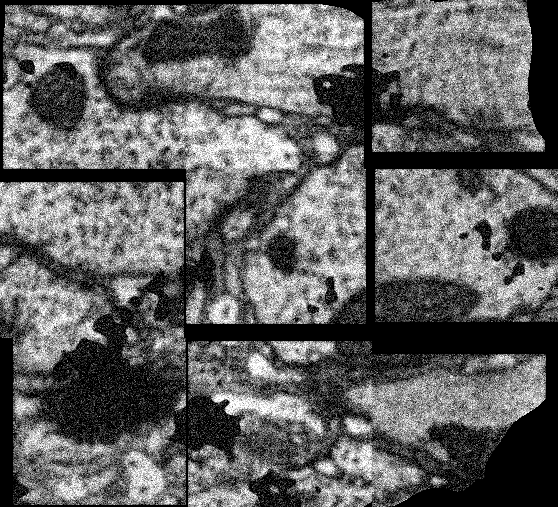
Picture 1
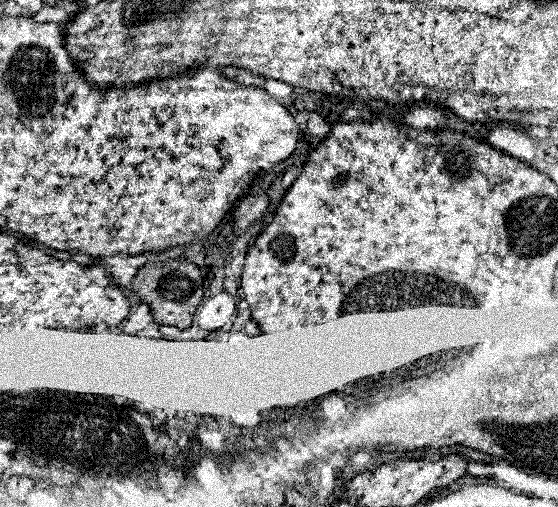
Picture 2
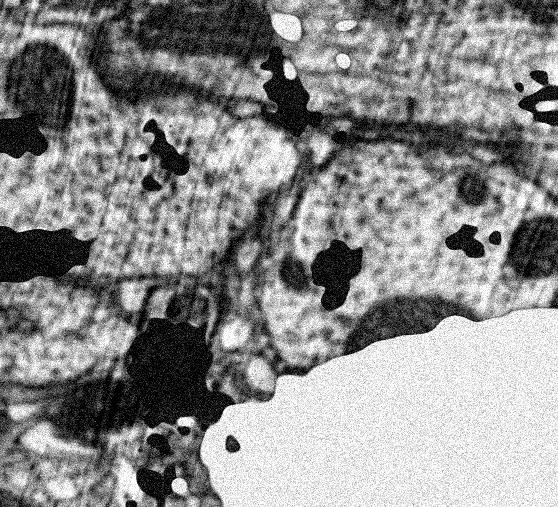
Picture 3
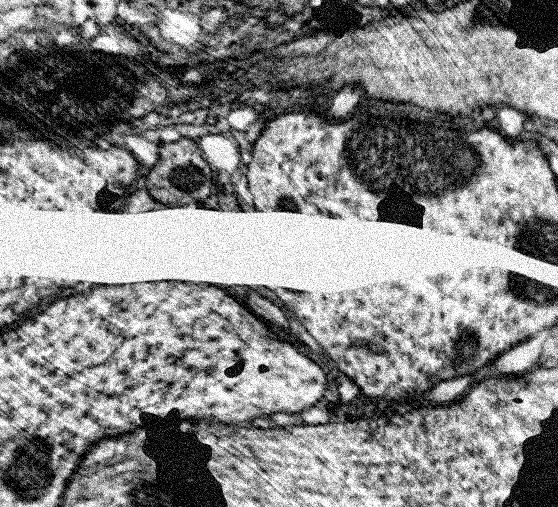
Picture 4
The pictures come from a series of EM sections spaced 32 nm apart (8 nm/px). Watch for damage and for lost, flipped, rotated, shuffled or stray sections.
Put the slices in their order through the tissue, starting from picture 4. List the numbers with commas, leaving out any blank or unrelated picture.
4, 2, 1, 3

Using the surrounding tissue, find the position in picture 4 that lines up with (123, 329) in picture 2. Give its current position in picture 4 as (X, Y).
(125, 140)

